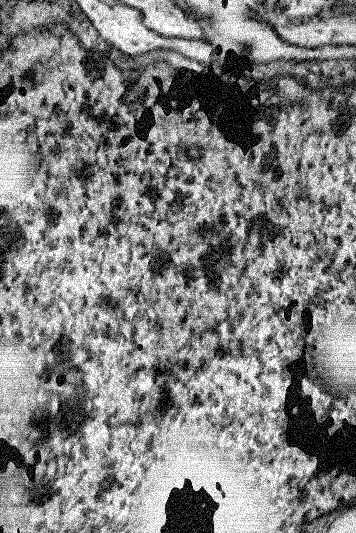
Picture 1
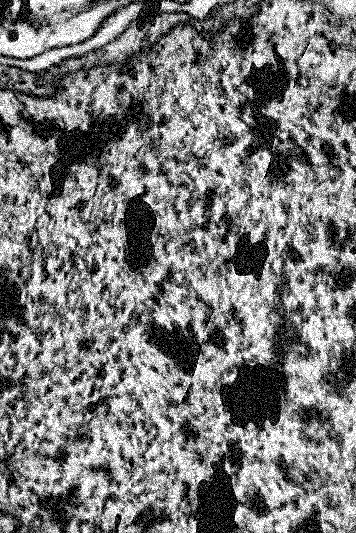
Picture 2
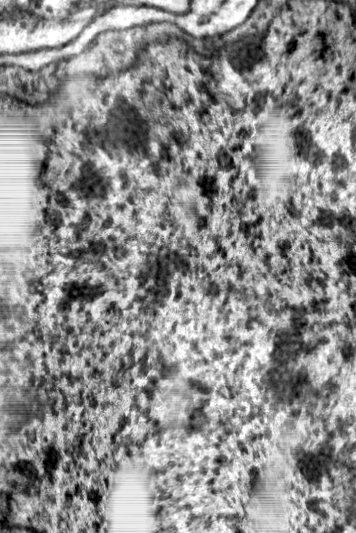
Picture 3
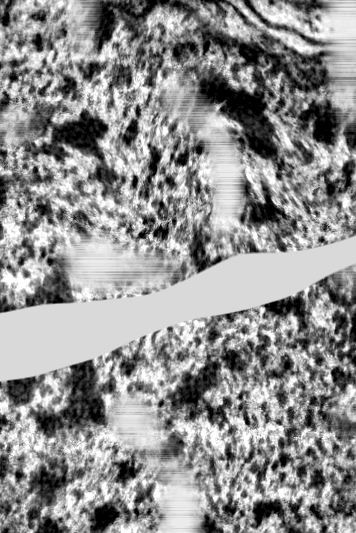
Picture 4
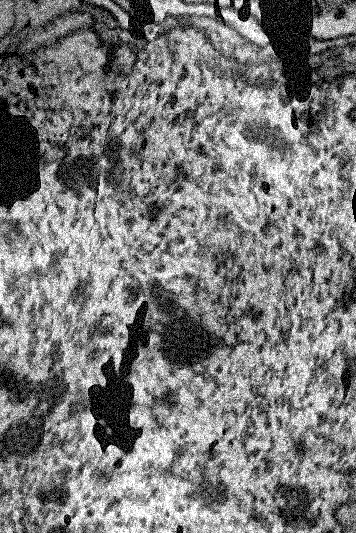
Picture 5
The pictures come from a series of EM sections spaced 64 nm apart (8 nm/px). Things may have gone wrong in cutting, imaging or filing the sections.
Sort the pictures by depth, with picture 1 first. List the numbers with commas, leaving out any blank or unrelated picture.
1, 3, 4, 2, 5

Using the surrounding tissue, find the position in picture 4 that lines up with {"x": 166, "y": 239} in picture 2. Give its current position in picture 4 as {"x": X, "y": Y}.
{"x": 181, "y": 236}

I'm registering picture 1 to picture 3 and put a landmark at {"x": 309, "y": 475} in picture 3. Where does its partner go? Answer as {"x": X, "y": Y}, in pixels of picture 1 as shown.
{"x": 35, "y": 500}

